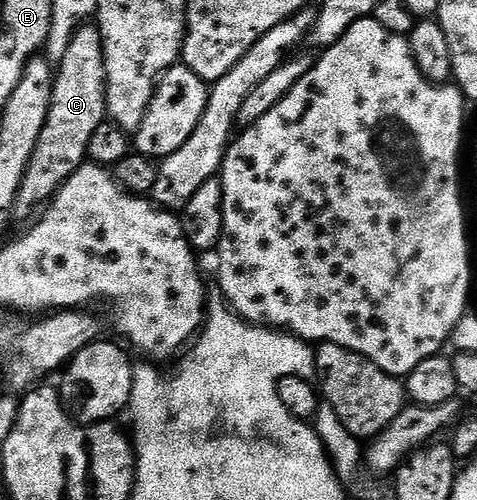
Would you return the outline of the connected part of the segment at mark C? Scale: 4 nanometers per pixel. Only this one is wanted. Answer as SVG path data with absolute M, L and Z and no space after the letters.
M85 23L73 35L66 48L66 55L55 66L50 111L42 127L42 135L38 135L34 155L30 155L30 163L26 163L26 175L22 175L22 187L16 200L17 218L31 218L37 210L47 206L52 196L66 183L66 179L70 179L70 175L74 175L85 164L90 139L106 120L105 87L102 35L96 24Z

